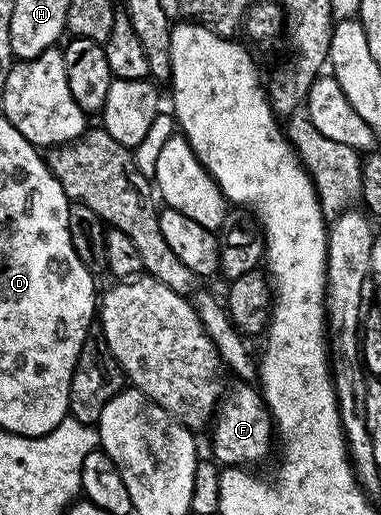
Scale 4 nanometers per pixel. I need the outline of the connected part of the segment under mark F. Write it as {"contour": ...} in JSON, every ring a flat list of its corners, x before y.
{"contour":[[253,383,232,384,222,397,209,429,212,456,222,466,254,466,250,464,269,458,270,447,276,444,276,429,261,391]]}

